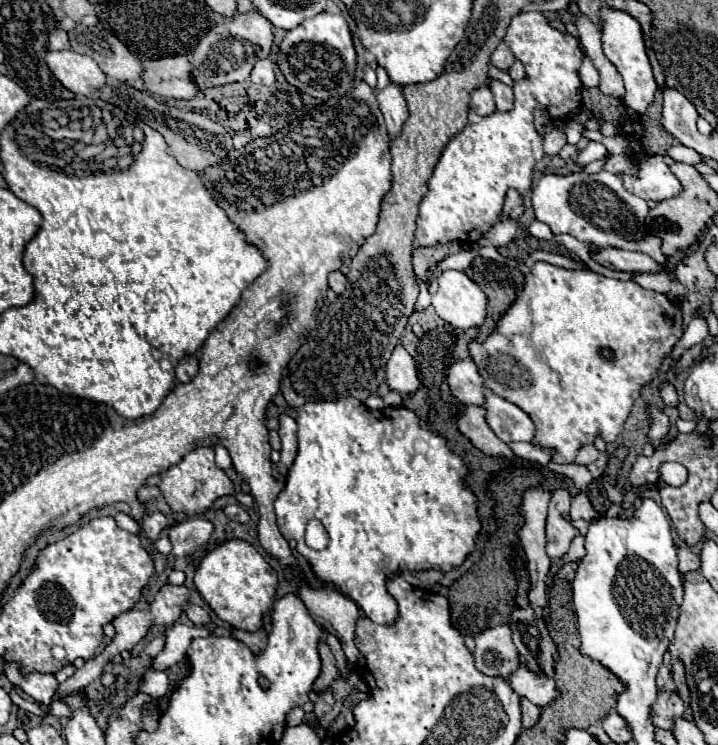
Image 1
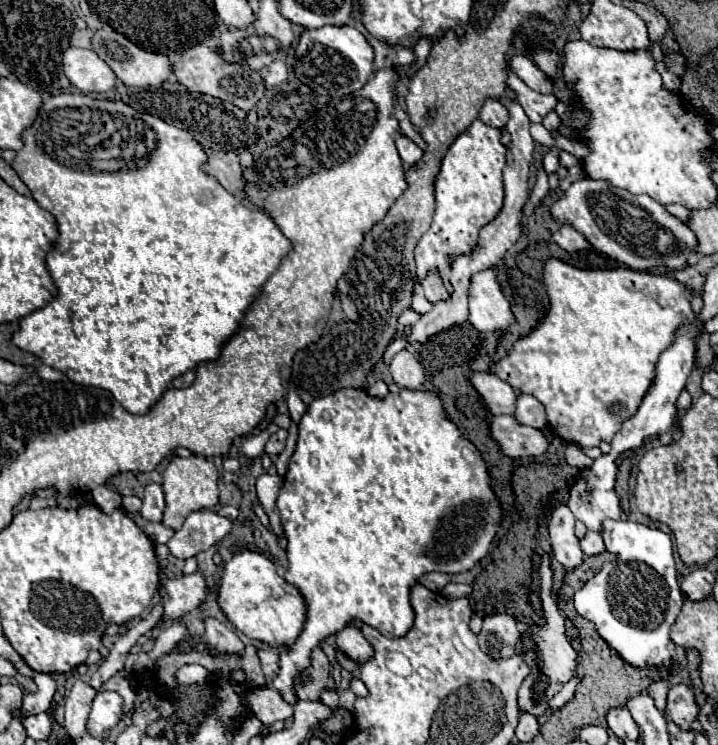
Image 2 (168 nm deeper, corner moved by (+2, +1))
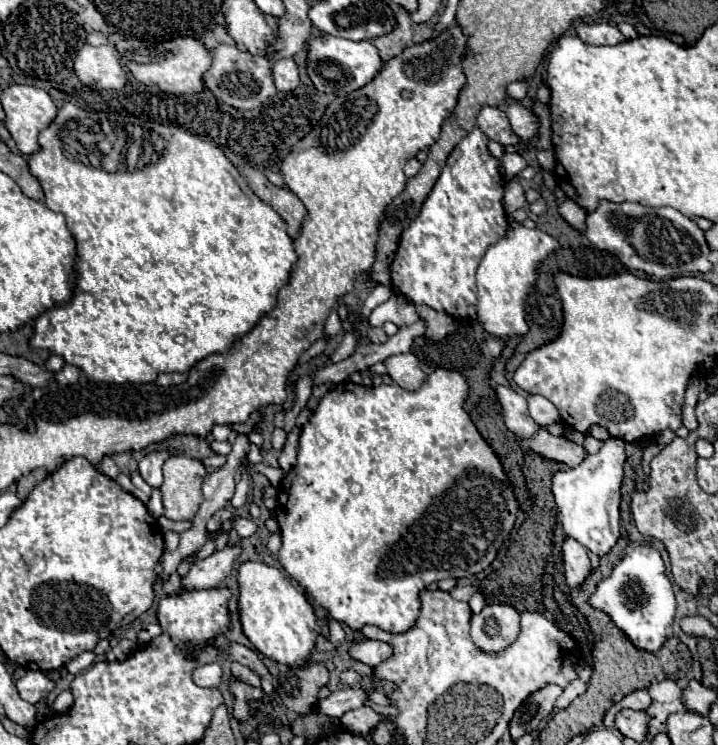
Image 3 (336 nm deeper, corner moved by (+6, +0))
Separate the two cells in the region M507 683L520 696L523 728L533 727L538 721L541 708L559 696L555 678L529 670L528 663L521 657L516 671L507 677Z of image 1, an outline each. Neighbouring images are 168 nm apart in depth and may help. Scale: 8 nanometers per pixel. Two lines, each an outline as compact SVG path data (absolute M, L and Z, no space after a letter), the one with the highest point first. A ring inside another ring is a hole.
M521 657L516 671L507 677L507 683L519 696L527 697L529 701L533 701L541 708L546 707L559 696L559 691L556 690L555 678L529 670L528 663Z
M520 696L520 705L523 728L533 727L533 725L538 721L541 707L538 707L538 705L534 704L533 701L529 701L527 697L523 696Z

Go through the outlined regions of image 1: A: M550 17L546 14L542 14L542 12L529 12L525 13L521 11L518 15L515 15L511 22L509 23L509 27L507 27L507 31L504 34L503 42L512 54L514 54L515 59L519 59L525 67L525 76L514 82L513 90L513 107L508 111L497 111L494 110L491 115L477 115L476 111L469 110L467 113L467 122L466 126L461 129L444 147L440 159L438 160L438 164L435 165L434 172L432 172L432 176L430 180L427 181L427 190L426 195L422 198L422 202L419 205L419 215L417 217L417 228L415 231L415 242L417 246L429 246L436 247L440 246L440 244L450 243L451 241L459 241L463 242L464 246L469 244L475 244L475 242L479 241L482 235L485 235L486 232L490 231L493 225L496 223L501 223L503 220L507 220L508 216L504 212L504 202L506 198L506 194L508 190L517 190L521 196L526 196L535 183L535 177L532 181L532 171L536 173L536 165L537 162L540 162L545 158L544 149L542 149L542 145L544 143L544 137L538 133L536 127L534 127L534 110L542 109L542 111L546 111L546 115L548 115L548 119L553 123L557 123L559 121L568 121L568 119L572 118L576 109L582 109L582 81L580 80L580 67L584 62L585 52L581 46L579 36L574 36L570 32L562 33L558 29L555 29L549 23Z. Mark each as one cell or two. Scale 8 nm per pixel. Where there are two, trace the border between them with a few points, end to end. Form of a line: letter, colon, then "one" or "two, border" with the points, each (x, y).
A: one

